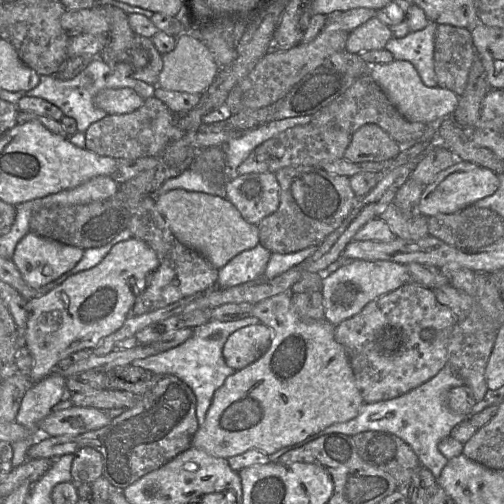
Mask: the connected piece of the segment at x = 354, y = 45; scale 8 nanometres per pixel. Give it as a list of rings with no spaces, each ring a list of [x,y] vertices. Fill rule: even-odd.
[[[374,16],[350,32],[345,49],[353,54],[383,50],[391,38],[393,34],[390,27]]]

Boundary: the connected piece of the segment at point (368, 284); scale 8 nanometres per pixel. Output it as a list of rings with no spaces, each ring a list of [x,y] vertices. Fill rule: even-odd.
[[[355,259],[340,266],[322,279],[322,298],[325,319],[334,326],[348,319],[376,298],[397,290],[410,281],[406,265],[391,261]]]

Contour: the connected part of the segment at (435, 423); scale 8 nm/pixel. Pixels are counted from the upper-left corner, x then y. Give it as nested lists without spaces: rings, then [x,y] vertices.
[[[447,364],[430,380],[409,392],[384,401],[363,404],[359,414],[346,422],[335,423],[316,434],[293,445],[285,446],[275,453],[268,455],[270,462],[277,462],[288,451],[300,448],[305,444],[331,433],[342,433],[354,436],[365,431],[379,431],[394,434],[406,442],[418,456],[422,466],[430,470],[438,479],[448,462],[448,459],[439,451],[438,444],[450,436],[452,429],[466,418],[452,412],[447,405],[447,394],[450,389],[464,385],[464,381]]]

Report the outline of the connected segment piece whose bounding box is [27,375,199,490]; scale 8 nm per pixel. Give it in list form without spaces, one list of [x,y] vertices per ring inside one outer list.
[[[175,375],[156,377],[154,384],[139,396],[136,405],[98,429],[79,435],[42,436],[28,449],[27,457],[55,459],[66,454],[75,454],[81,448],[92,447],[103,456],[103,475],[113,487],[124,490],[144,475],[159,469],[191,446],[192,438],[199,429],[196,415],[197,398],[193,390]]]

